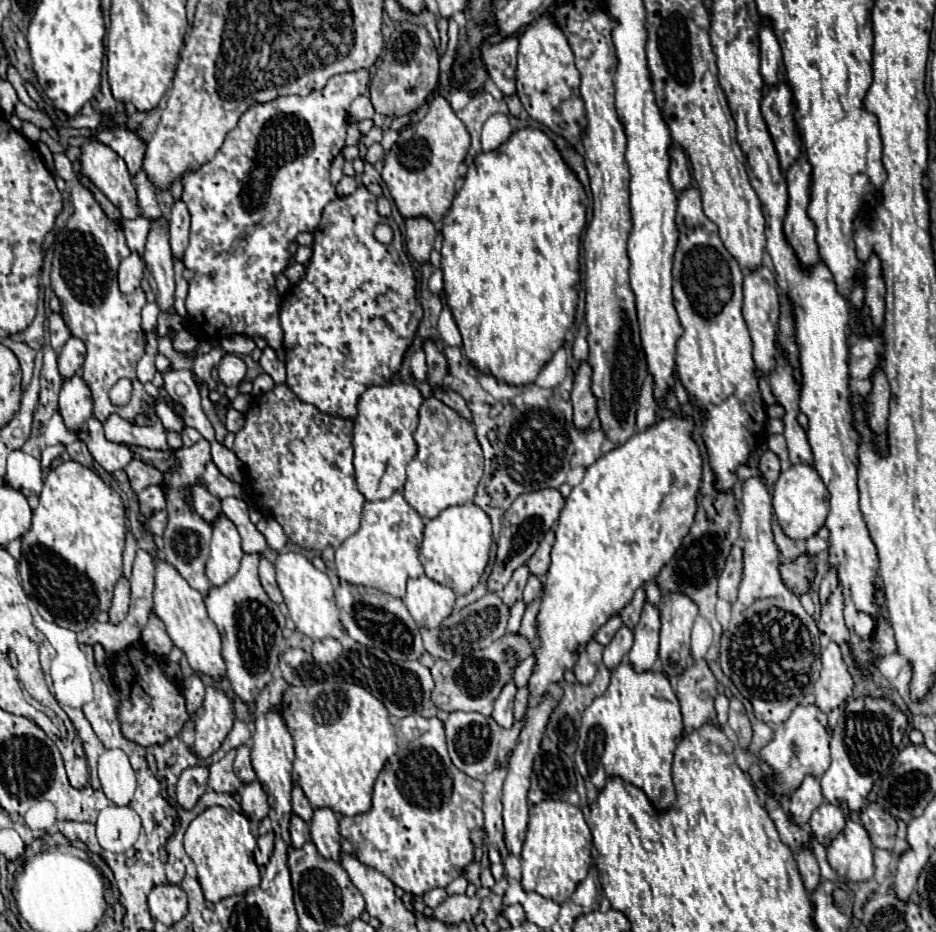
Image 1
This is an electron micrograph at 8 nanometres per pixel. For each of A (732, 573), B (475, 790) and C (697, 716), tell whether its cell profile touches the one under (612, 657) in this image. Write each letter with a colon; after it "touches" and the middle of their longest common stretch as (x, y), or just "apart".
A: apart
B: apart
C: apart

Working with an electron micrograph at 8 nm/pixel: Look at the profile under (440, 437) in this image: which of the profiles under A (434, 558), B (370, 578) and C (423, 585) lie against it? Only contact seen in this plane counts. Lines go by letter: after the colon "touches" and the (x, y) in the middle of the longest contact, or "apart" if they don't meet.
A: touches (447, 507)
B: touches (411, 505)
C: apart

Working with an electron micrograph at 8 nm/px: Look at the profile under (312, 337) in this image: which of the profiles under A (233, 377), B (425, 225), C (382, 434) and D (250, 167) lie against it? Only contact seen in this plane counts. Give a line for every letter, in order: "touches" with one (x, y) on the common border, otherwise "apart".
A: apart
B: touches (406, 250)
C: touches (365, 391)
D: touches (279, 322)

